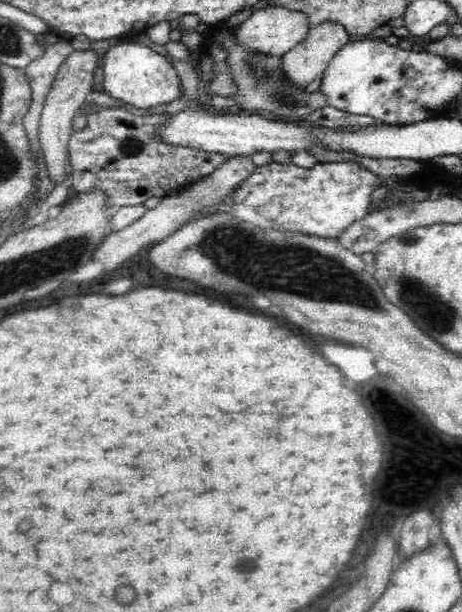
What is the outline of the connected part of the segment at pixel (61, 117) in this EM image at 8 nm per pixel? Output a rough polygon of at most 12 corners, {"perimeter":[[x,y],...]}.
{"perimeter":[[73,50],[39,115],[52,185],[68,179],[72,117],[90,98],[97,58]]}

